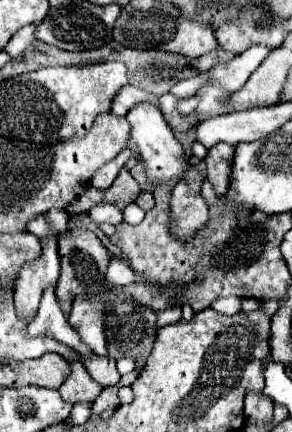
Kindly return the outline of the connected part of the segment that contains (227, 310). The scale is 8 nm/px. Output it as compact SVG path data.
M221 298L221 300L217 300L217 302L211 304L211 308L215 312L219 312L219 314L237 314L239 306L241 306L239 298Z

